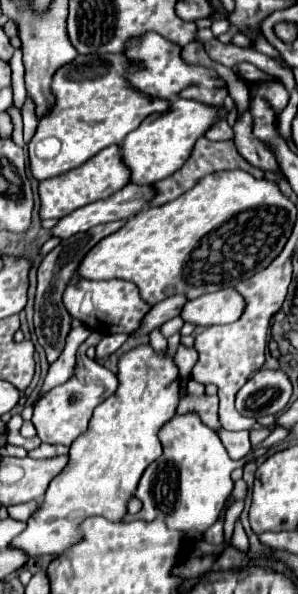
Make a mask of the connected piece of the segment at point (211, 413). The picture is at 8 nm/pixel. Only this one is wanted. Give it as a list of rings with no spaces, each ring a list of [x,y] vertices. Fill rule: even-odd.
[[[190,379],[186,395],[178,403],[178,413],[196,413],[204,421],[204,425],[212,427],[214,431],[220,431],[222,425],[218,421],[218,409],[212,407],[216,407],[216,399],[206,395],[204,385]]]

